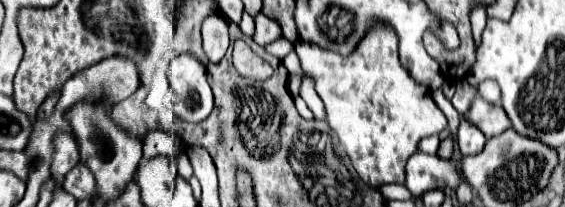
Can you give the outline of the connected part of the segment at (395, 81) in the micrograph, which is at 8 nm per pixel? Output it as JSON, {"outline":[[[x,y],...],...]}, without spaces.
{"outline":[[[374,25],[360,41],[360,45],[354,49],[354,53],[348,57],[342,57],[338,53],[320,49],[318,45],[310,45],[304,41],[294,43],[294,51],[300,57],[302,69],[316,81],[316,93],[320,95],[326,107],[326,123],[338,135],[360,179],[372,187],[380,187],[388,183],[402,185],[406,179],[406,171],[404,171],[406,161],[418,149],[418,141],[446,129],[446,115],[434,103],[430,89],[426,85],[416,85],[410,73],[400,65],[396,41],[398,37],[396,33],[392,33],[390,27]]]}

